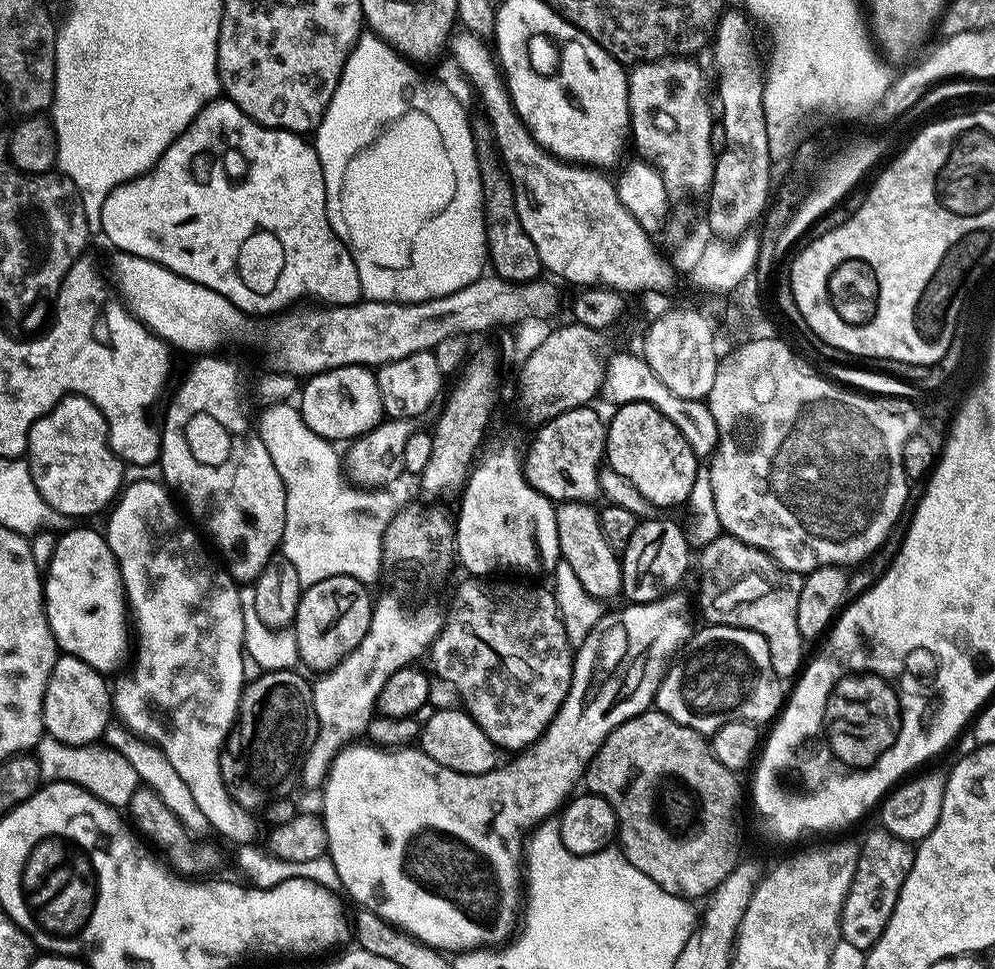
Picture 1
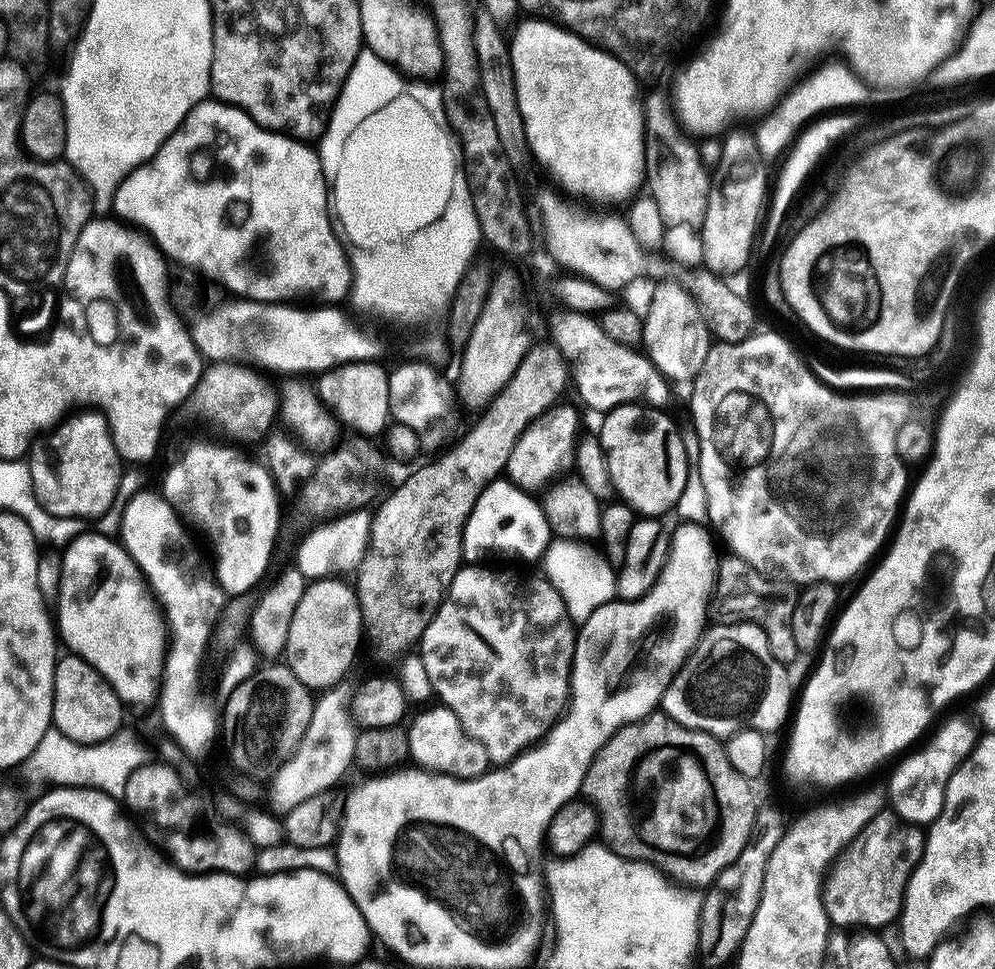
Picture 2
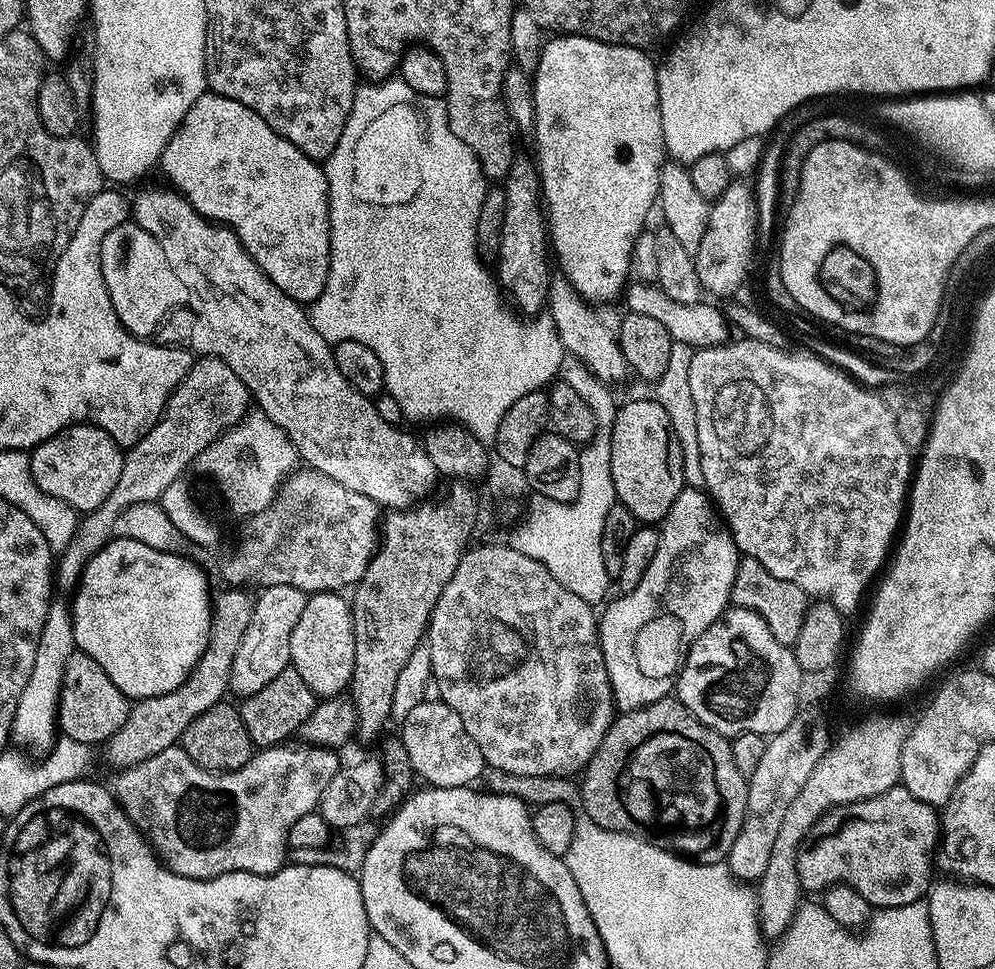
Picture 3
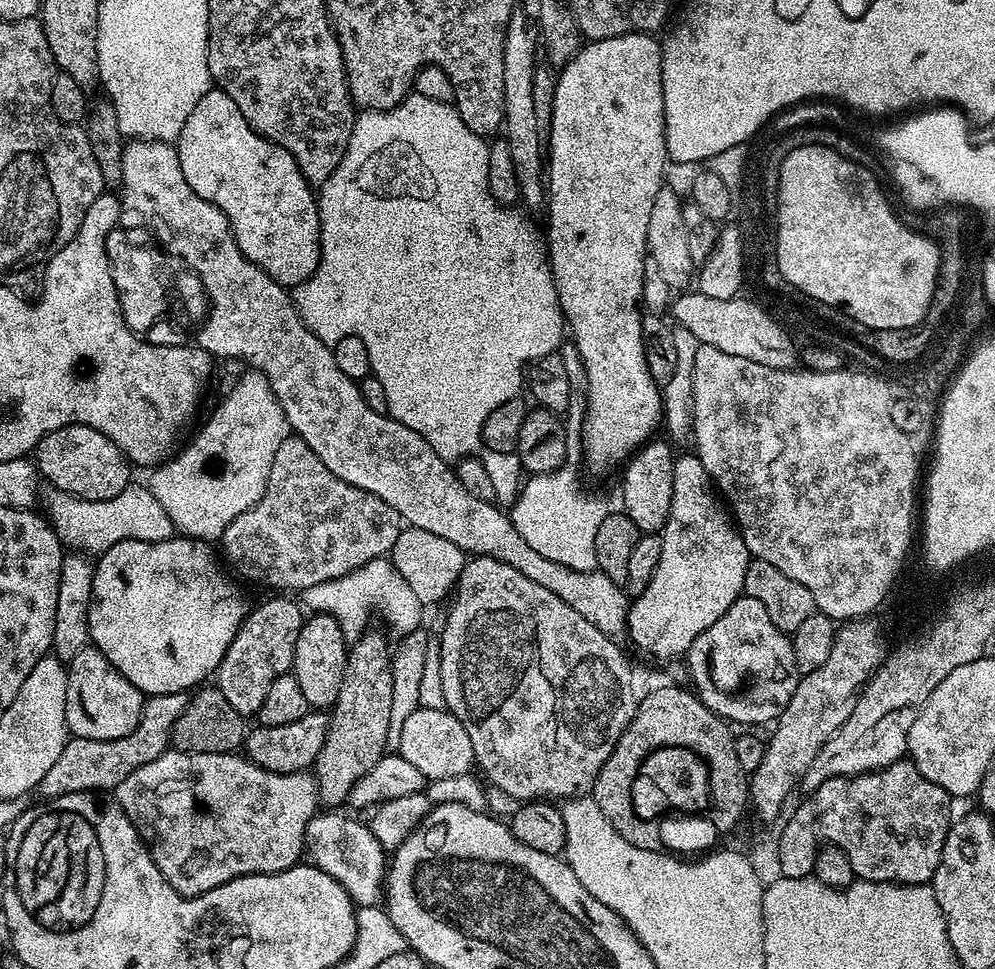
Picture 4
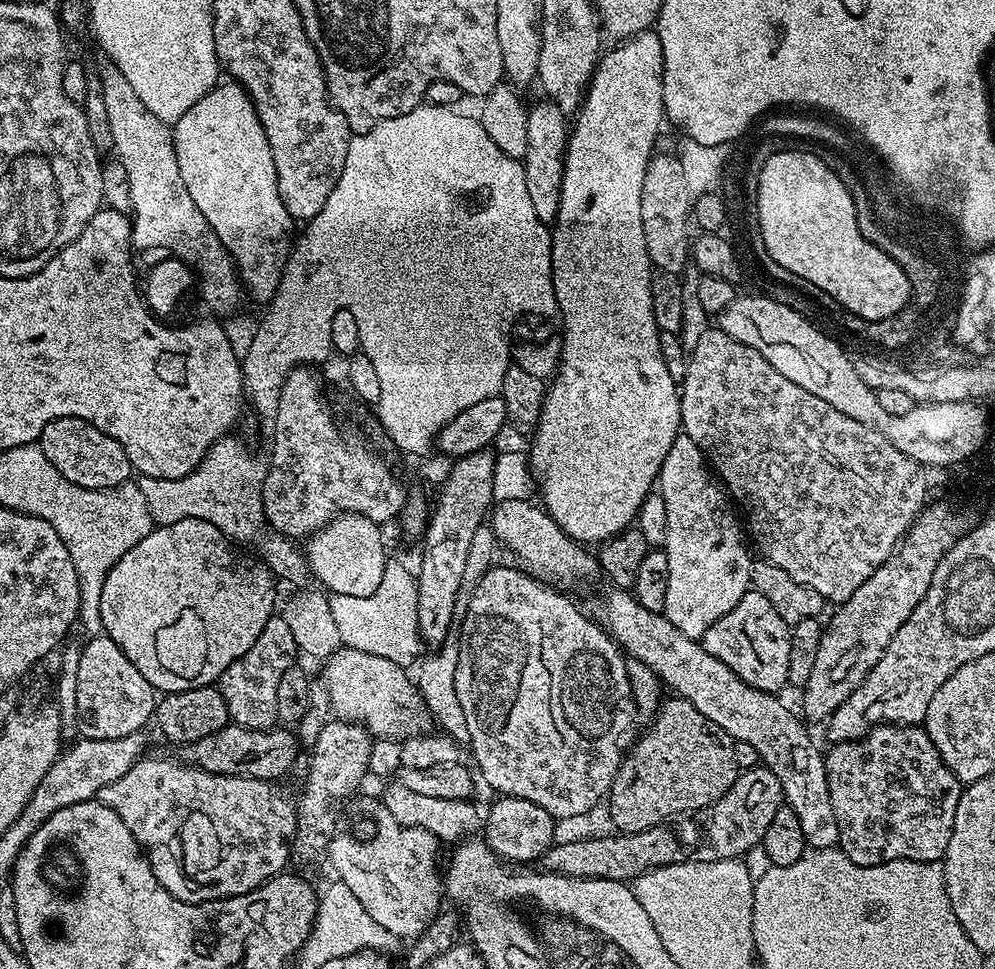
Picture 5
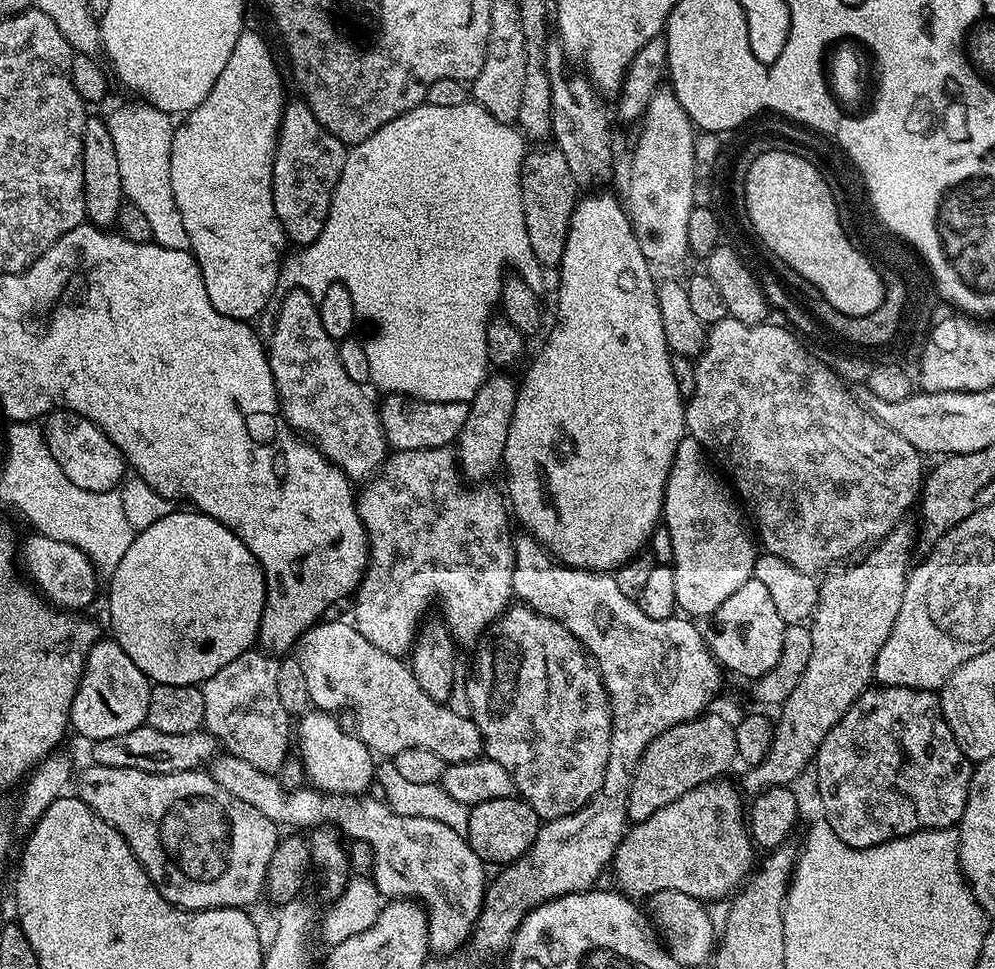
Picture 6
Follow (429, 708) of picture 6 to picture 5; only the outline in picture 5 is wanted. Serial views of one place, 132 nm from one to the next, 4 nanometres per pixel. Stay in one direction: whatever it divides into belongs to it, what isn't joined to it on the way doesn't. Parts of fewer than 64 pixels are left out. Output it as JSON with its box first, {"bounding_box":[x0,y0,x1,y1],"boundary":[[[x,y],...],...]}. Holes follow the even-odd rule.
{"bounding_box":[322,647,434,742],"boundary":[[[341,647],[326,660],[322,683],[328,703],[343,719],[361,724],[377,740],[403,742],[412,736],[423,736],[434,721],[420,696],[413,677],[403,667],[374,654]]]}

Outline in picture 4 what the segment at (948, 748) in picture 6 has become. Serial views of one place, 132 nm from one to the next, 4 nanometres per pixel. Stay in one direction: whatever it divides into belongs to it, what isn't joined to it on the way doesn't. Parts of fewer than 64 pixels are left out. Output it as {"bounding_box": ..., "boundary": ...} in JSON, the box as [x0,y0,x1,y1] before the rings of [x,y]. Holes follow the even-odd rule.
{"bounding_box":[842,758,954,884],"boundary":[[[908,758],[898,759],[890,766],[880,769],[879,772],[856,776],[856,784],[844,784],[844,846],[842,850],[852,852],[852,856],[856,856],[856,866],[852,869],[853,873],[861,880],[873,880],[879,884],[927,884],[931,882],[938,870],[938,862],[944,853],[944,843],[948,837],[948,829],[954,823],[952,804],[954,804],[953,797],[949,796],[946,790],[942,790],[942,786],[927,780]]]}

